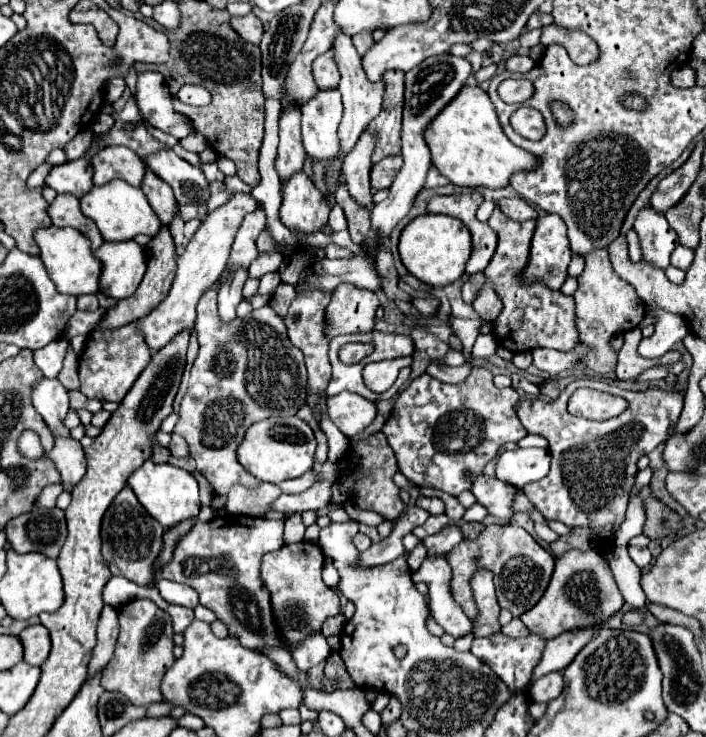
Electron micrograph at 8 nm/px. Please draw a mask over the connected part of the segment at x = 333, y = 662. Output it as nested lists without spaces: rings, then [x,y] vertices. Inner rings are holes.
[[[332,653],[326,661],[326,669],[324,669],[326,677],[332,681],[338,681],[338,689],[356,689],[358,685],[350,679],[346,665],[342,663],[338,653]]]

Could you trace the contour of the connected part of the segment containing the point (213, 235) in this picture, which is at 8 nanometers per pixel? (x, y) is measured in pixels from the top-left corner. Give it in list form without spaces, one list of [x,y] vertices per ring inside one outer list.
[[[236,193],[222,207],[208,213],[208,217],[202,221],[200,229],[194,233],[186,249],[176,255],[176,277],[168,297],[150,315],[138,321],[138,329],[142,331],[144,341],[152,351],[162,349],[174,339],[174,335],[178,335],[178,331],[194,325],[200,295],[206,291],[206,285],[212,285],[222,275],[234,243],[234,231],[238,231],[238,223],[242,223],[246,213],[254,211],[256,207],[258,201],[250,193]]]

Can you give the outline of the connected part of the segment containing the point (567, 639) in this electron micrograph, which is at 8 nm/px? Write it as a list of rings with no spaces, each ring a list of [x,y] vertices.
[[[572,631],[572,633],[550,639],[550,643],[546,643],[542,659],[540,659],[538,667],[534,669],[534,675],[532,675],[530,683],[526,685],[526,689],[542,675],[562,671],[564,667],[568,667],[572,663],[572,659],[582,651],[582,647],[592,639],[592,635],[594,635],[594,631]]]

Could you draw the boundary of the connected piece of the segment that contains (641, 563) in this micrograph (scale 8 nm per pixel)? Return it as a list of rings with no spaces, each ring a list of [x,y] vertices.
[[[630,547],[628,549],[630,551],[630,557],[632,557],[632,561],[642,569],[642,567],[646,567],[648,563],[650,563],[650,559],[652,559],[652,555],[650,555],[650,549],[640,549],[640,547]]]

